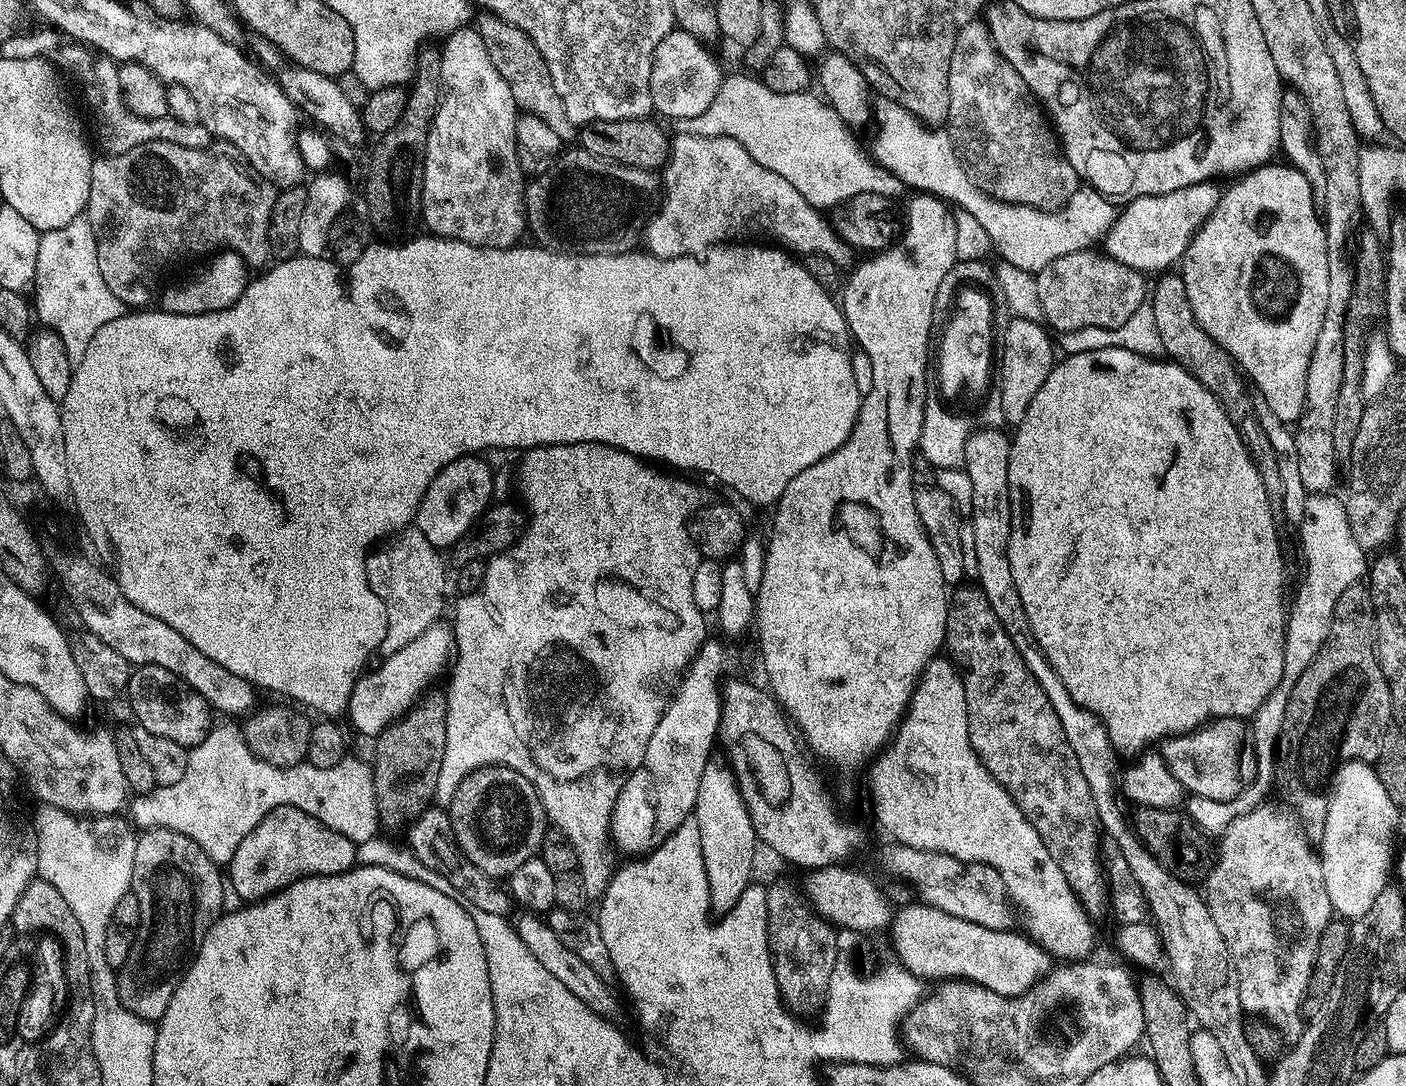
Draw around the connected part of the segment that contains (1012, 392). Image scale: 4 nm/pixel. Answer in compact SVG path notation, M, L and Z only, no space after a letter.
M1009 319L1002 335L1005 344L1000 364L1002 414L1009 425L1015 426L1024 417L1026 406L1030 406L1034 394L1038 394L1042 382L1046 382L1050 374L1054 363L1054 340L1048 337L1049 329L1038 320Z

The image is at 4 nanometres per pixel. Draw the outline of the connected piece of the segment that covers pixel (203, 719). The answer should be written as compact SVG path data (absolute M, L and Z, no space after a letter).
M153 664L139 665L128 679L126 701L136 715L136 724L150 730L150 734L158 734L158 738L170 738L170 742L178 742L178 746L190 749L201 744L206 734L214 727L214 709L211 704L198 694L178 674L170 674L170 670L162 670L162 666Z

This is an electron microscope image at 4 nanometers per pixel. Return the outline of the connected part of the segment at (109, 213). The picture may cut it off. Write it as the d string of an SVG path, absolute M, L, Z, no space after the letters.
M146 142L145 144L139 144L133 148L128 148L124 152L117 152L115 154L104 154L100 157L93 159L92 162L92 173L90 174L90 198L88 199L88 206L86 209L86 218L90 222L90 226L94 230L96 235L96 249L98 250L98 270L102 270L102 278L106 281L106 286L110 286L112 293L119 298L129 309L140 310L145 306L151 305L154 300L154 292L152 296L152 279L156 276L156 260L176 260L179 256L184 256L187 252L208 252L211 253L213 250L224 250L227 249L229 252L237 252L244 263L249 266L255 266L255 264L267 265L270 260L270 249L268 247L268 227L270 226L270 210L274 210L274 202L276 201L278 192L277 189L267 180L262 174L258 174L258 170L254 170L254 166L250 166L250 162L236 149L233 144L226 144L223 142L213 142L208 147L202 150L186 150L186 146L174 146L174 142Z

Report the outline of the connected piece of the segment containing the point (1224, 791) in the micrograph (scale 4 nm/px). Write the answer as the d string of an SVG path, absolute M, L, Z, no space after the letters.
M1223 716L1220 720L1214 720L1197 728L1195 732L1187 734L1177 734L1161 743L1158 751L1164 757L1164 764L1178 778L1178 782L1191 795L1210 798L1211 800L1229 800L1234 798L1243 788L1246 787L1245 781L1240 781L1240 755L1246 748L1246 737L1249 735L1250 728L1241 717Z

